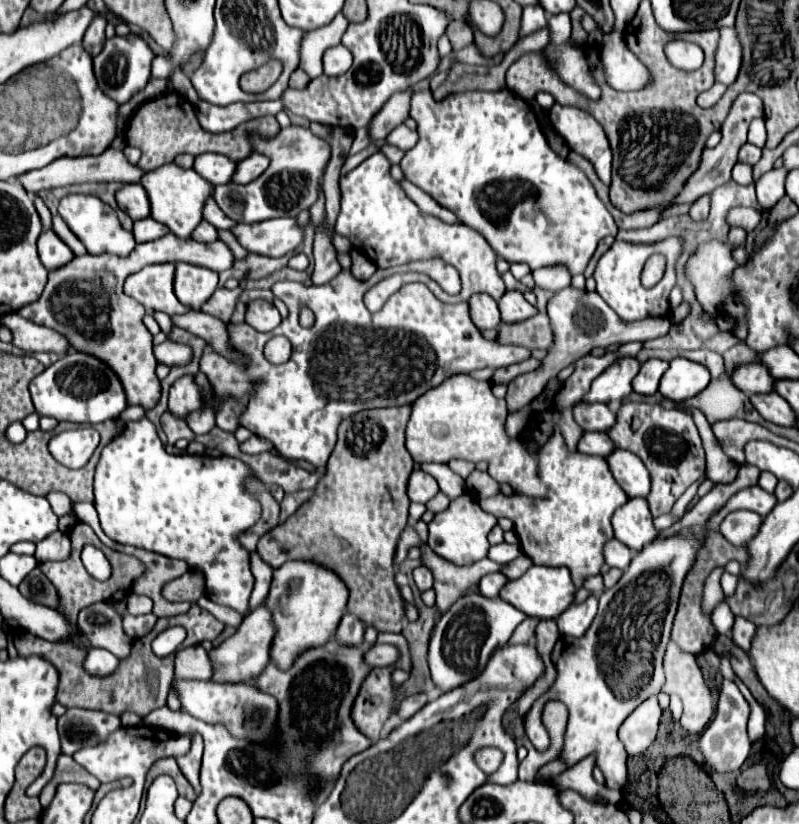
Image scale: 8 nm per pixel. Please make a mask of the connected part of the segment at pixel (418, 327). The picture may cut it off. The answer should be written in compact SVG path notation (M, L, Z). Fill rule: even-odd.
M440 258L376 270L364 282L356 280L348 268L342 268L338 276L322 286L304 288L300 282L272 284L272 294L290 310L290 316L284 318L280 326L262 334L248 324L228 322L228 344L242 356L238 362L214 352L214 348L206 344L200 358L200 372L208 376L214 398L218 402L228 398L238 400L254 388L256 380L262 380L264 384L258 386L256 394L240 414L240 426L270 440L282 456L302 458L320 468L326 466L336 444L338 424L346 416L352 416L362 408L412 404L452 374L502 368L530 358L530 350L522 346L498 344L482 338L468 316L468 302L444 304L424 284L408 284L392 294L380 312L368 312L362 302L364 292L394 272L410 270L428 274L448 294L460 292L456 268ZM302 304L308 304L316 314L312 328L302 328L298 324L298 310ZM280 334L292 342L292 356L286 364L274 366L264 358L262 348L264 342Z

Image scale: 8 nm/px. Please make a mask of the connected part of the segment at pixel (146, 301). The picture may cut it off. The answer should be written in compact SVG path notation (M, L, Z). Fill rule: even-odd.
M154 264L146 266L140 272L134 272L126 278L124 292L138 300L148 314L154 310L162 310L168 316L188 312L184 304L178 302L172 284L174 284L174 264Z

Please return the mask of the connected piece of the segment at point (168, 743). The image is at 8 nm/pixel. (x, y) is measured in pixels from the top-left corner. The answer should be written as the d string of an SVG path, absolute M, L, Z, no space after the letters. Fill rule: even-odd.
M138 724L132 728L120 726L116 732L112 732L98 746L80 748L74 754L74 760L80 766L84 766L90 774L94 774L100 782L114 782L114 780L120 780L124 776L130 776L134 780L136 794L142 796L142 786L144 786L144 778L146 778L148 768L160 758L184 756L192 746L192 738L194 738L192 732L176 734L176 732L168 732L164 728L154 728L154 726L146 726L146 724Z

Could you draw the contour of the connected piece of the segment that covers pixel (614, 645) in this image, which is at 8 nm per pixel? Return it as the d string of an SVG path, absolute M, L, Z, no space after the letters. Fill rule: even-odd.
M750 486L734 494L728 504L700 530L686 530L678 536L646 544L632 558L616 586L608 588L600 596L598 614L592 626L586 630L586 636L560 636L552 648L556 680L524 716L524 730L532 744L544 748L550 740L540 718L542 704L548 700L564 702L568 708L568 724L560 760L564 760L566 766L574 766L592 754L596 758L596 766L604 772L606 786L622 790L626 784L628 754L618 738L618 728L636 706L640 706L648 696L658 694L664 684L662 656L666 644L670 642L670 628L678 608L682 580L694 562L694 550L698 550L698 544L702 544L706 530L716 530L720 526L726 512L744 508L764 518L776 506L776 502L778 500L774 494L762 490L760 486Z

